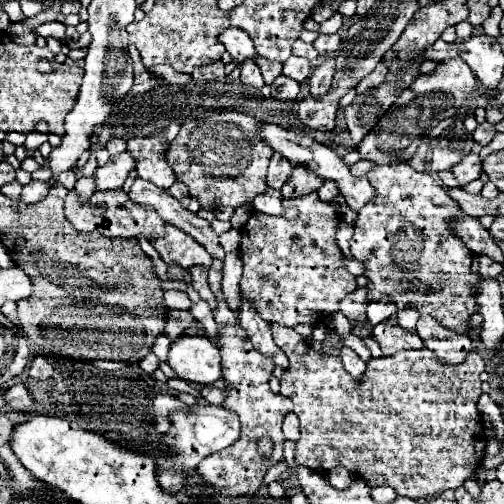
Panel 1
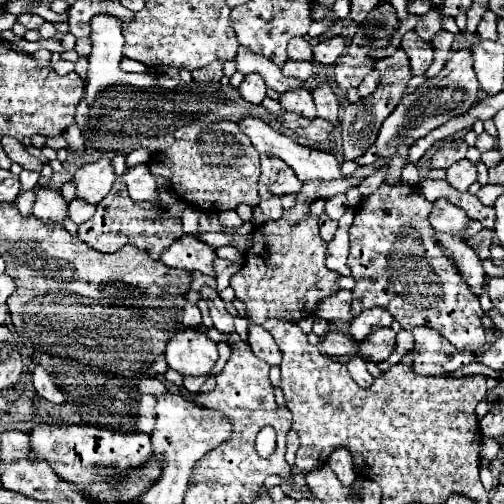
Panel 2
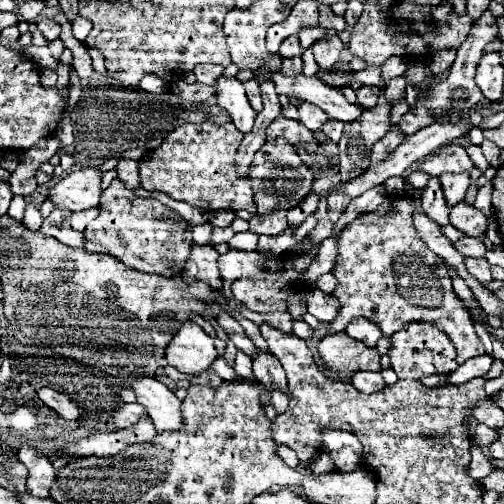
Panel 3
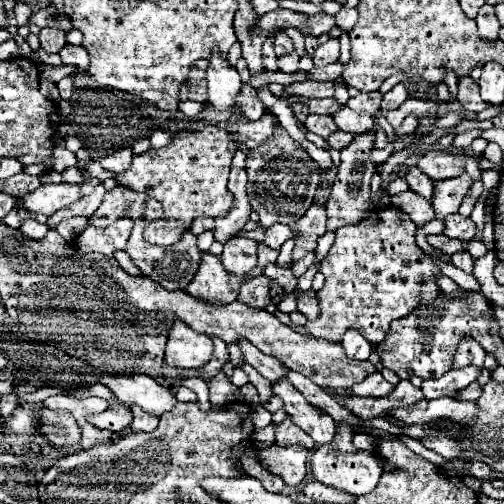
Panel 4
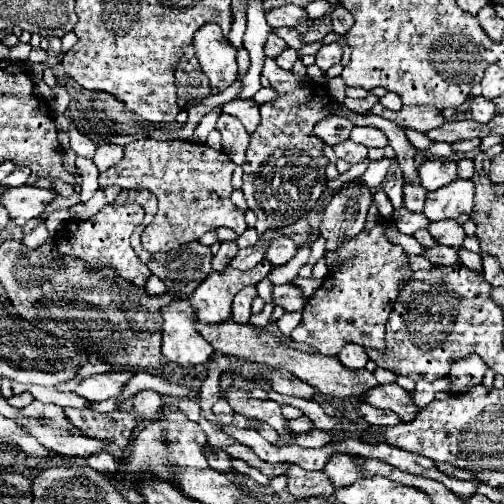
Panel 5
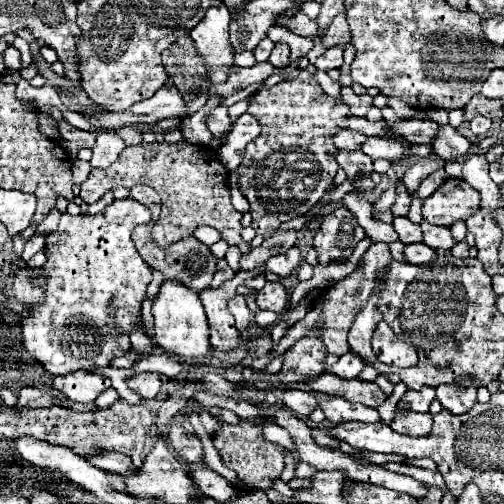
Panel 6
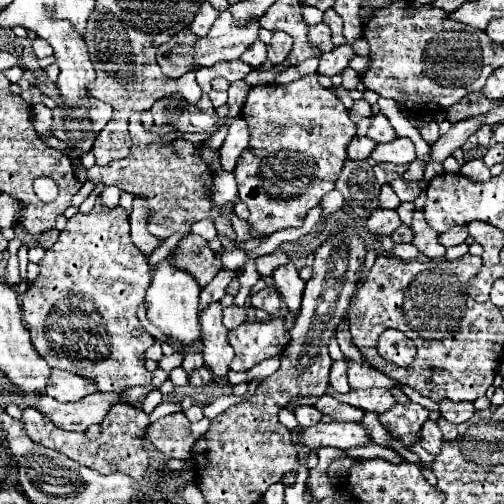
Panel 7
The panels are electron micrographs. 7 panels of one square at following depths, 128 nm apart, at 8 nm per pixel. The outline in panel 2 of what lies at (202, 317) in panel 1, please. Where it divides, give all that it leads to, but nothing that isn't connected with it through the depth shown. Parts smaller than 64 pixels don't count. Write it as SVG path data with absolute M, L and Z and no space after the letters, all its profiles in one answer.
M224 342L217 343L217 348L219 352L219 358L214 368L209 373L209 376L216 376L217 374L219 374L230 357L231 350L226 343Z

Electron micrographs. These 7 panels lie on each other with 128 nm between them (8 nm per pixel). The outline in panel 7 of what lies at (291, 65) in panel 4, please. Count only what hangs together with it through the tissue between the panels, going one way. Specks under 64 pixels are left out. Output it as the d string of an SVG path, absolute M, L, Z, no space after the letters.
M274 32L268 44L268 60L272 64L282 64L292 50L292 38L286 32Z

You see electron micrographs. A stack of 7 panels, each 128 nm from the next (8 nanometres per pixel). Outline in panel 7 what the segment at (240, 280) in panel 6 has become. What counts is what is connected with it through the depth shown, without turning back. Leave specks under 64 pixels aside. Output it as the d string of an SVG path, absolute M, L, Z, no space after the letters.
M214 302L204 312L200 312L200 324L204 364L212 370L216 378L224 378L230 370L228 364L232 362L234 350L228 344L228 328L222 324L222 306Z

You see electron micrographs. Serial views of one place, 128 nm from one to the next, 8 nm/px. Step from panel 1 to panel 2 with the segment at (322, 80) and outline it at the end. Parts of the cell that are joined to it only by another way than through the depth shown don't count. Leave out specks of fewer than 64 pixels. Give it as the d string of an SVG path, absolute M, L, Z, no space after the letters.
M324 82L324 84L318 84L312 92L314 96L314 102L316 102L316 108L318 108L318 118L324 118L328 120L332 126L338 126L340 124L340 116L338 116L338 100L332 92L332 84L330 82Z

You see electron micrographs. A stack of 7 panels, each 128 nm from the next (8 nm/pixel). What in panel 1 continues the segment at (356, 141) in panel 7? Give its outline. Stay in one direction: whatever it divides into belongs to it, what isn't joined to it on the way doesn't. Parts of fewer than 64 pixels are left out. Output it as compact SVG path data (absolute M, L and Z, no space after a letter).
M278 76L272 84L272 98L276 100L296 100L300 94L300 84L288 76Z

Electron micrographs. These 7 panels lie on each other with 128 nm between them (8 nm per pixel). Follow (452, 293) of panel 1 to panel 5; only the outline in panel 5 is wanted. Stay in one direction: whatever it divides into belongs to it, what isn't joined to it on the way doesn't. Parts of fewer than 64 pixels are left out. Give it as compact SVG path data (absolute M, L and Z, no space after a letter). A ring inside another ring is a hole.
M376 224L370 232L360 232L356 238L344 242L338 252L328 252L326 264L332 270L332 274L322 282L322 286L314 292L314 296L308 298L304 312L302 312L302 322L294 328L292 340L312 344L324 356L338 356L340 348L344 348L344 344L348 344L348 342L356 342L364 348L374 348L378 352L384 352L385 324L392 312L392 306L398 298L400 288L412 276L404 250L386 240L384 224ZM466 356L464 360L456 360L450 368L450 378L452 378L452 384L448 386L448 394L452 396L458 396L458 394L464 394L468 392L472 386L478 386L484 378L484 372L486 372L486 364L480 362L480 356Z

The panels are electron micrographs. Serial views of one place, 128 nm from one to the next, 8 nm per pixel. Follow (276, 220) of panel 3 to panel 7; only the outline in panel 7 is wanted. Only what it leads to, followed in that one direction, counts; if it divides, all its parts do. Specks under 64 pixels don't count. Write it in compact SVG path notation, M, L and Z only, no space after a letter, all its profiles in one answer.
M288 262L286 266L280 266L274 272L274 282L276 282L276 290L280 292L280 296L286 302L286 308L292 314L300 312L300 300L302 300L302 292L304 292L304 280L298 276L298 270L294 268L292 262Z

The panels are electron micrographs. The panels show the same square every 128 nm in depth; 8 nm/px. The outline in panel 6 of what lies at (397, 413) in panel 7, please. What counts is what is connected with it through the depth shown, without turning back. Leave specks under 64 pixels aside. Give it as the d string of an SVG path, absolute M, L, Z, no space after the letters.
M422 388L422 390L408 390L402 400L404 400L404 408L412 408L412 412L428 412L430 402L434 400L434 392L432 388Z

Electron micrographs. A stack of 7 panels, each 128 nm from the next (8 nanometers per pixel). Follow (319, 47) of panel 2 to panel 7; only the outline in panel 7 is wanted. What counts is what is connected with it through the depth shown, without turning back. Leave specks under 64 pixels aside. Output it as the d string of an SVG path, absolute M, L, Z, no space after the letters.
M348 44L338 46L338 48L334 48L332 52L320 56L318 74L324 74L324 76L342 74L342 72L348 68L348 64L350 64L350 60L352 60L354 56L356 56L356 54L354 54L352 46L348 46Z

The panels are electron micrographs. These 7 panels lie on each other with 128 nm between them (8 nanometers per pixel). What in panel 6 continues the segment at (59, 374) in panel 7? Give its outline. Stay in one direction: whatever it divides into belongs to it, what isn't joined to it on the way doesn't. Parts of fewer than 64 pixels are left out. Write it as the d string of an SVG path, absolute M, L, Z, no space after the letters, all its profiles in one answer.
M80 370L80 372L68 372L64 376L56 376L52 386L74 402L92 402L100 396L102 390L110 388L110 380L100 374Z

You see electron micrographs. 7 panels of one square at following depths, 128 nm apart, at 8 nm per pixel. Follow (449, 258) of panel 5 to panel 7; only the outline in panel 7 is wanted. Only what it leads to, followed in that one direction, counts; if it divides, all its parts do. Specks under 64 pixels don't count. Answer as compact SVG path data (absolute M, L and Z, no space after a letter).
M394 244L392 254L400 260L416 260L420 256L420 252L412 244Z

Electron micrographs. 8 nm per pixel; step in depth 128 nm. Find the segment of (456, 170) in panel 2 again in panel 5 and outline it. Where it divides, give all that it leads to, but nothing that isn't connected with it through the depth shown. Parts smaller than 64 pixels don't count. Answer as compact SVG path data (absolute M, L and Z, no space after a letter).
M454 180L436 192L428 192L424 214L428 220L446 220L458 218L460 214L472 212L472 198L474 198L474 184L472 180Z

